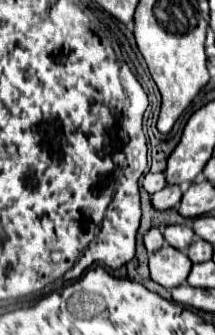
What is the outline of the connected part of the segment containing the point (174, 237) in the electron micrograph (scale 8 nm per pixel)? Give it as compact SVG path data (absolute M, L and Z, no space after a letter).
M169 225L163 229L163 237L165 241L175 247L175 249L181 249L181 251L187 251L187 247L191 245L195 233L191 227L187 225Z

